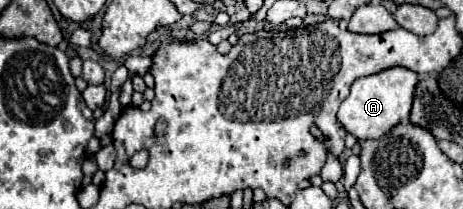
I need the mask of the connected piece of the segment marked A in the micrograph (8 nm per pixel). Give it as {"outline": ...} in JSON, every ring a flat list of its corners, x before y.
{"outline":[[389,67,379,73,359,77,357,81,353,81,349,97,339,107,339,113,337,113,339,123,349,133,353,133,359,141,383,137,391,127,409,119,417,81,419,81,419,75,405,67]]}

